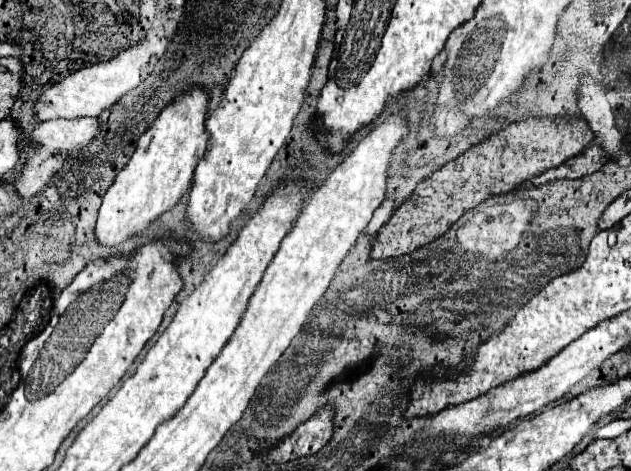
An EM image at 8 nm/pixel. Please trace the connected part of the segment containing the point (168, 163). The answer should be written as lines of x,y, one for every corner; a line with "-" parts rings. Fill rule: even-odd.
190,89
170,103
160,117
140,135
134,155
128,165
116,175
112,187
106,191
94,237
100,245
118,247
138,231
146,231
162,213
170,211
188,193
194,169
206,153
208,135
204,117
208,111
208,95
202,89

